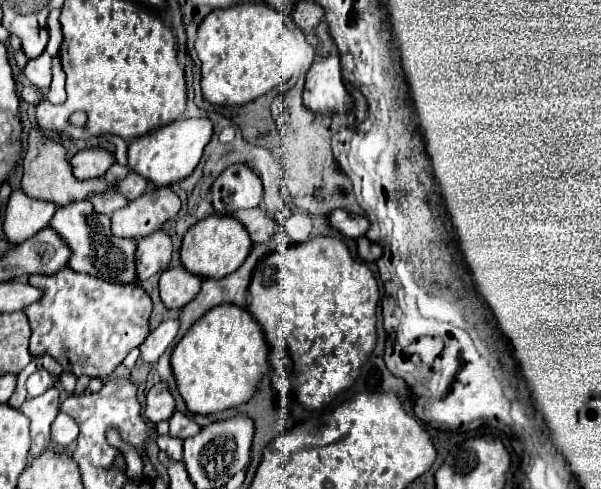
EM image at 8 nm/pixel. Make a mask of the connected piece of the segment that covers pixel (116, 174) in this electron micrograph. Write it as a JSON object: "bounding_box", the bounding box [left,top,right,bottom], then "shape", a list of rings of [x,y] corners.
{"bounding_box":[105,162,129,184],"shape":[[[115,162],[115,166],[111,166],[107,172],[105,172],[105,180],[109,182],[109,184],[113,184],[113,182],[117,182],[117,180],[121,180],[121,178],[125,178],[125,174],[129,172],[129,166],[121,166],[121,164],[117,164]]]}

